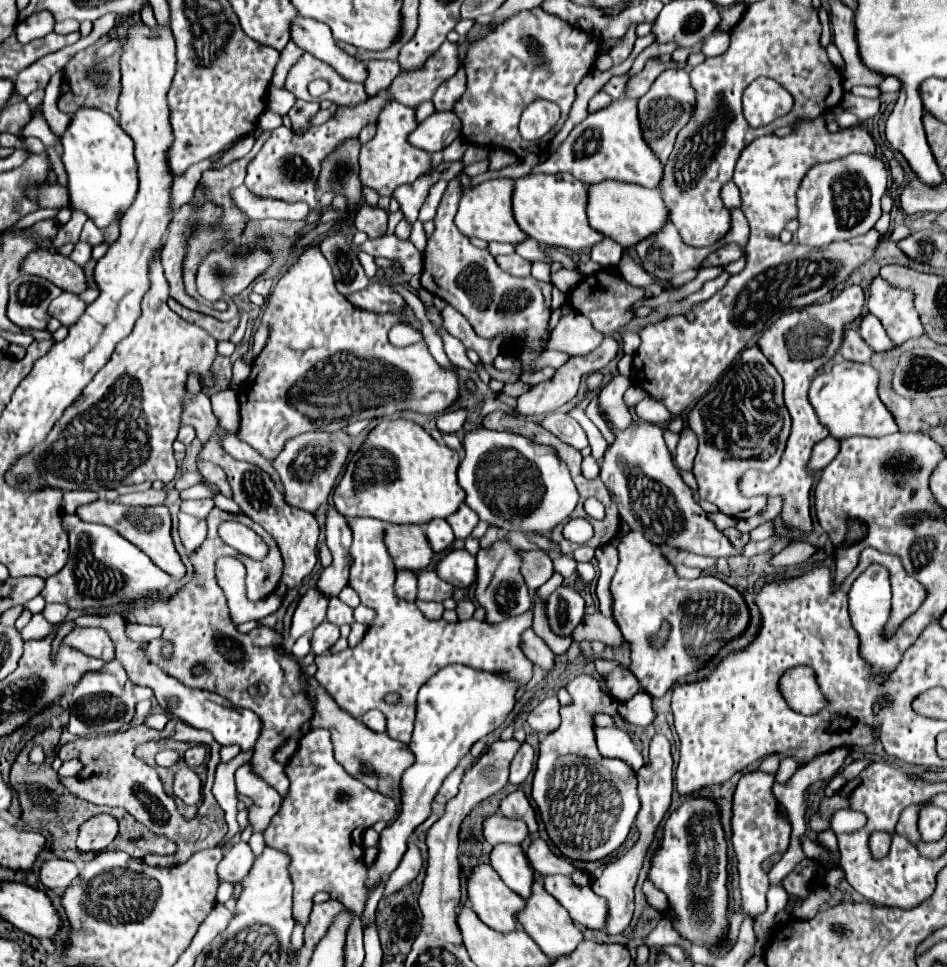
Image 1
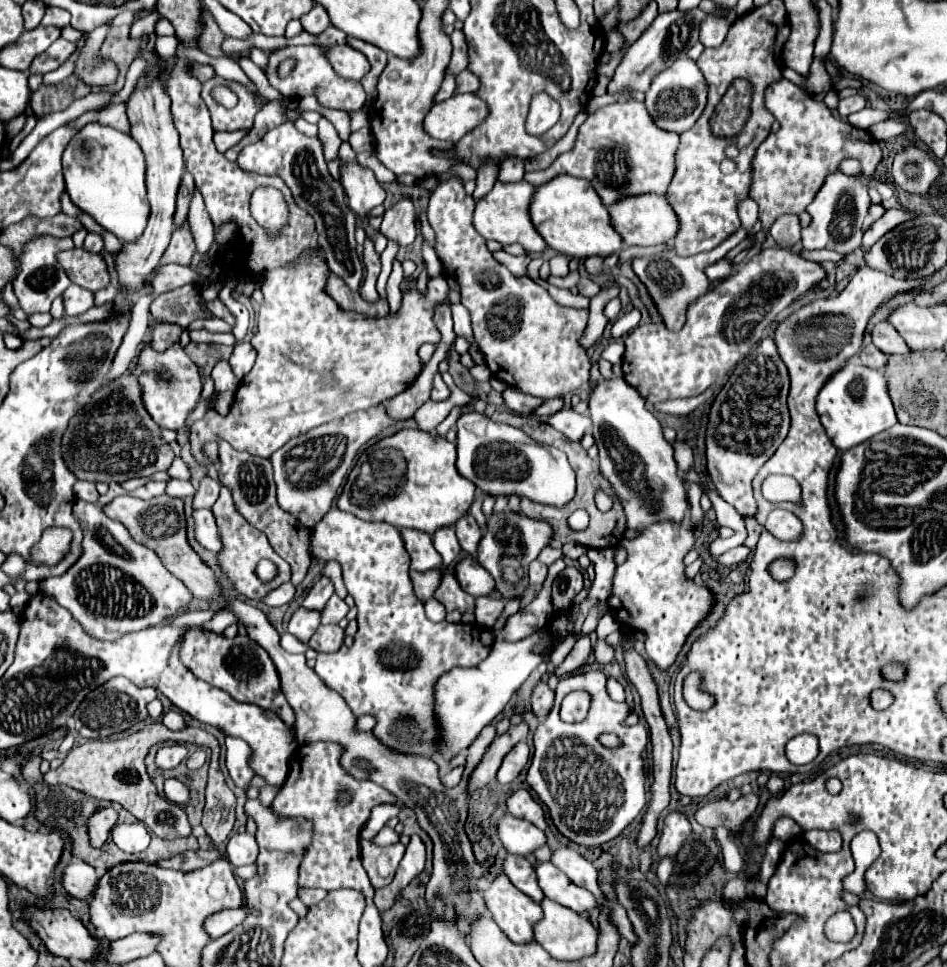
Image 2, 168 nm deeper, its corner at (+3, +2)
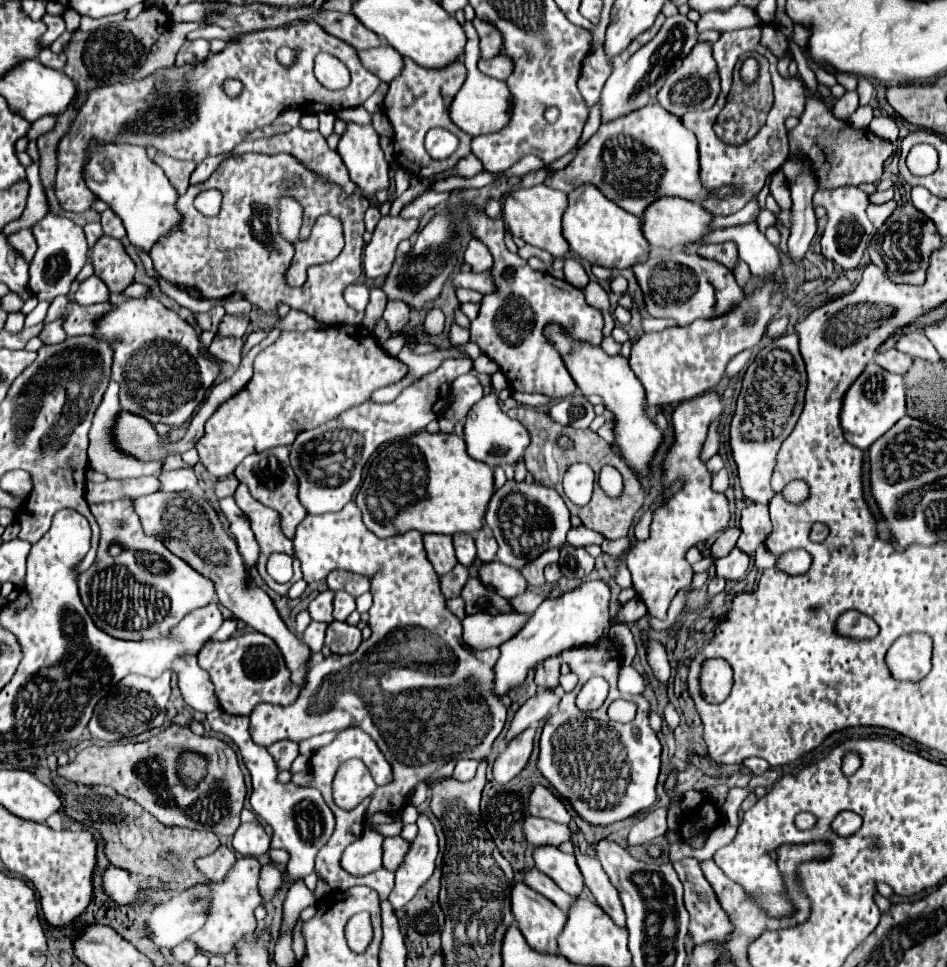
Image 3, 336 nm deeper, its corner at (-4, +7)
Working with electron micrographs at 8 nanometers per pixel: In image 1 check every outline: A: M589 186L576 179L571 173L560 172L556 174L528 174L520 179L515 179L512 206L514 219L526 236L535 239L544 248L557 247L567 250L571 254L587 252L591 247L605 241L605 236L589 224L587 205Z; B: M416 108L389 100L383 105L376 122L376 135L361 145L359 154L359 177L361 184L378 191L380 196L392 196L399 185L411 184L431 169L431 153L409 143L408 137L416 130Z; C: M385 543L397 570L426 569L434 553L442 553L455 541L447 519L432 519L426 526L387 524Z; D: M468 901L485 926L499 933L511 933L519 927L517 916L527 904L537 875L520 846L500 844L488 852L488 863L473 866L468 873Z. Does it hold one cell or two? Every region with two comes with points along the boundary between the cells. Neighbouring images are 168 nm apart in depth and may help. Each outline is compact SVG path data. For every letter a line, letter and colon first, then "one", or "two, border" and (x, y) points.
A: one
B: one
C: two, border (425, 526), (424, 532), (431, 548), (435, 552)
D: two, border (488, 862), (501, 880), (526, 900)

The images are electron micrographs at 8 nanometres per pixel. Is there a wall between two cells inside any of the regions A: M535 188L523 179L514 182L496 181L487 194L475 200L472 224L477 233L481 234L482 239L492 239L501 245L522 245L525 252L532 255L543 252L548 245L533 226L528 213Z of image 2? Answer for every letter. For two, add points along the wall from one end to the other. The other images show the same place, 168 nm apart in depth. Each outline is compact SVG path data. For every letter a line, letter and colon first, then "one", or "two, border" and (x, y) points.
A: one

